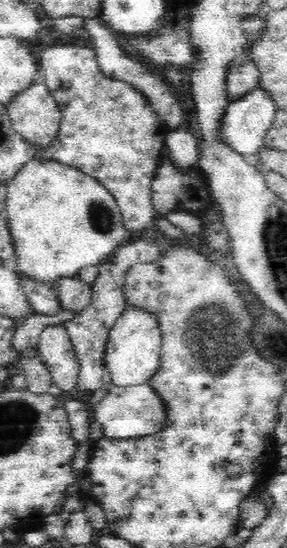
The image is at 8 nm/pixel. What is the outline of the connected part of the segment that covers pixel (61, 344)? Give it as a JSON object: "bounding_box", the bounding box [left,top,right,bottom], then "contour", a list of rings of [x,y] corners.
{"bounding_box":[37,325,80,391],"contour":[[[58,325],[48,326],[37,344],[38,352],[51,372],[51,381],[62,391],[75,389],[78,384],[80,357],[72,342],[67,330]]]}

